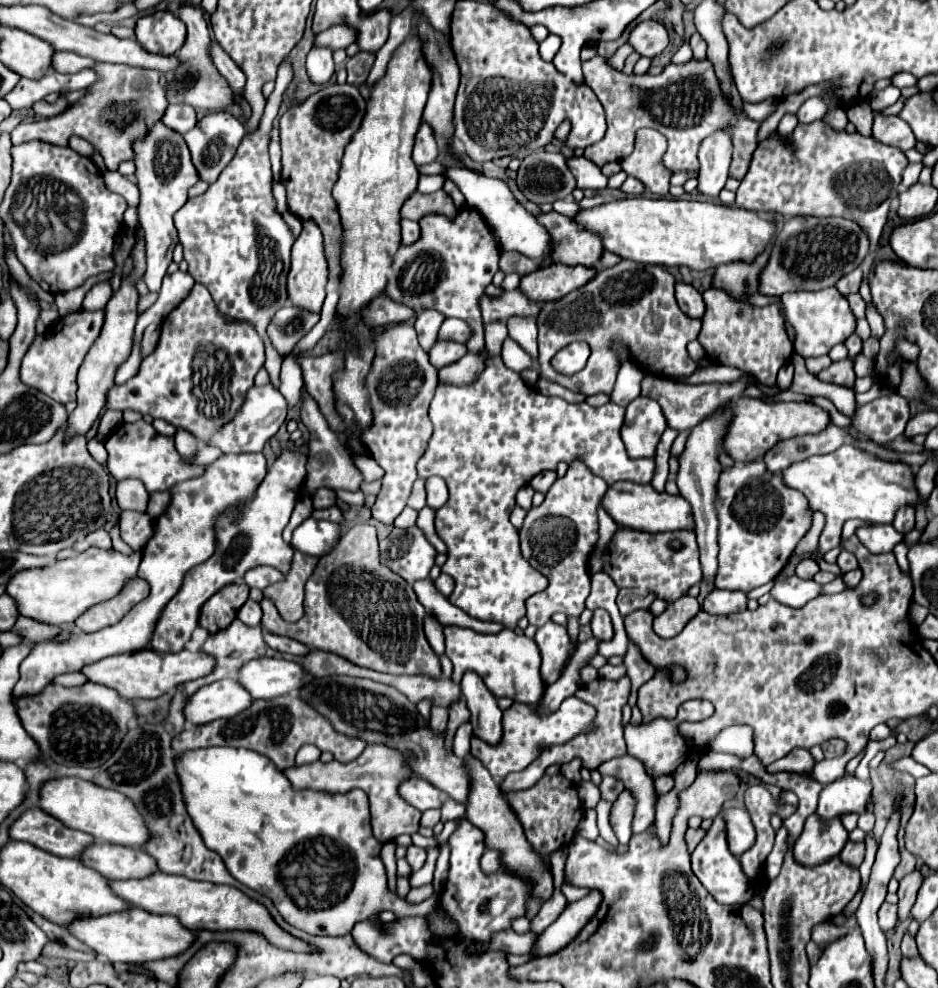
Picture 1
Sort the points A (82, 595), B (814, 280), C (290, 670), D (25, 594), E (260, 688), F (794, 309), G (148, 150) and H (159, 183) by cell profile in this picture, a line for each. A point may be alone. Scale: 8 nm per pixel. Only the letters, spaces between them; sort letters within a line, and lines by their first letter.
A D
B
C E
F
G H

